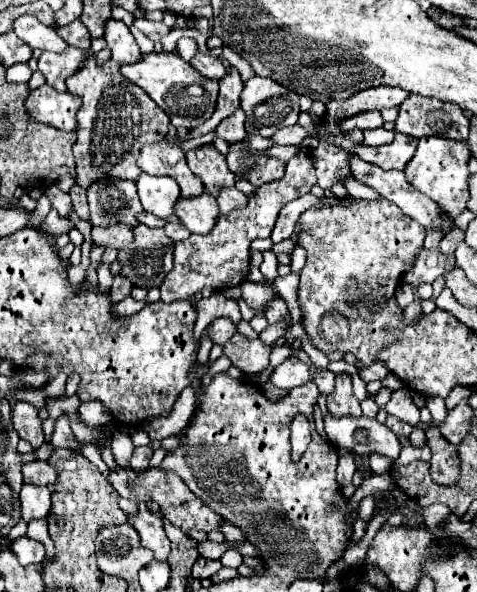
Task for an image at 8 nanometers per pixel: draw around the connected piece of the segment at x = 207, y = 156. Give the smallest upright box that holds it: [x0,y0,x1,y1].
[185,143,235,197]

